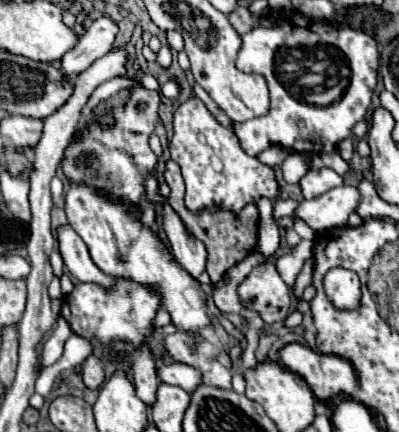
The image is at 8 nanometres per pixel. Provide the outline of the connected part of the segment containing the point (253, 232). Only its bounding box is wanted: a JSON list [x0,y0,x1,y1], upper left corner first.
[165,160,259,286]

